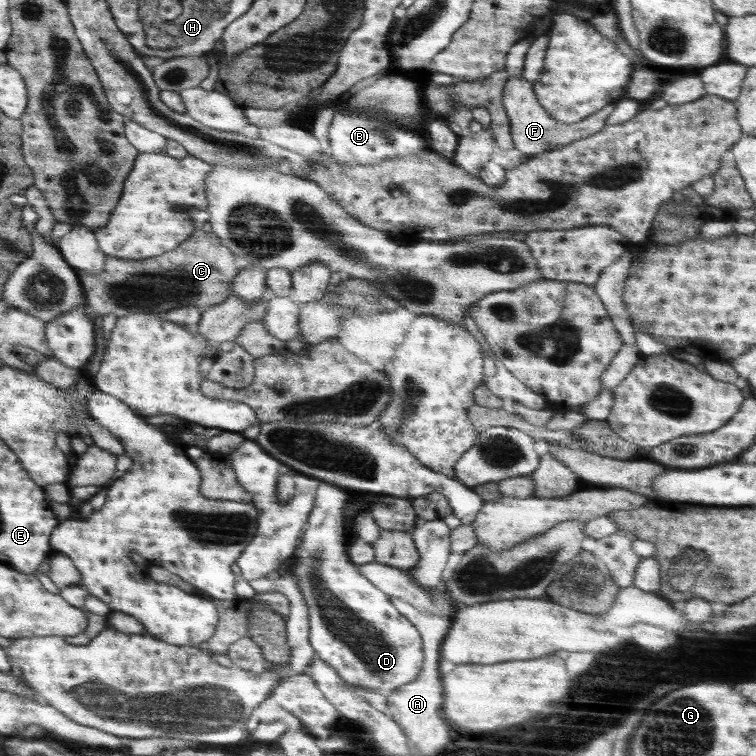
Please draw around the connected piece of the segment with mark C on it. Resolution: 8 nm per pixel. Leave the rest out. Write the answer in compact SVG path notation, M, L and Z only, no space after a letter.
M196 229L188 240L181 243L176 249L158 256L150 256L150 258L135 261L107 255L104 269L100 273L77 271L88 303L86 316L89 316L90 321L93 322L93 327L96 328L108 314L117 320L125 311L166 315L171 309L188 306L195 307L202 314L214 306L223 304L229 298L234 277L238 272L241 272L240 266L233 260L234 256L230 250L222 245L212 232L204 232L202 229Z

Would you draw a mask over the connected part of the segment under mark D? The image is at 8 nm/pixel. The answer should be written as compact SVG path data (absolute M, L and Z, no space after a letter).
M322 480L315 492L314 508L308 515L306 526L300 535L296 556L289 572L302 592L304 604L308 608L308 624L310 624L309 641L316 657L326 664L330 664L348 684L362 686L376 690L378 694L388 696L396 688L413 682L422 670L422 644L418 629L402 616L398 609L390 602L389 596L376 588L365 576L359 573L347 554L349 541L346 528L344 507L350 504L350 490L336 486L332 482Z

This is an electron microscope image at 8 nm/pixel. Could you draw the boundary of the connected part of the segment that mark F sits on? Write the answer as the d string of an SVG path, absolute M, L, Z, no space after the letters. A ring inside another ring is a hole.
M522 75L508 77L502 93L502 102L510 121L514 146L524 154L525 159L600 132L606 126L606 118L614 110L614 106L608 104L601 111L595 112L576 124L558 123L540 106L532 82L524 79Z

